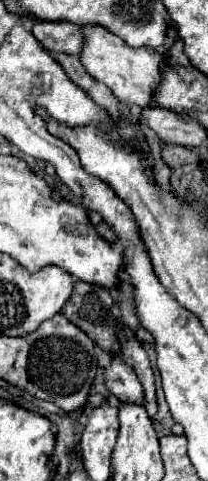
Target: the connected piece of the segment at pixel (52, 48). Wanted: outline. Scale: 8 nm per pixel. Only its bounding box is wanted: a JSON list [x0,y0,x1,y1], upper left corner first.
[31,19,81,55]

